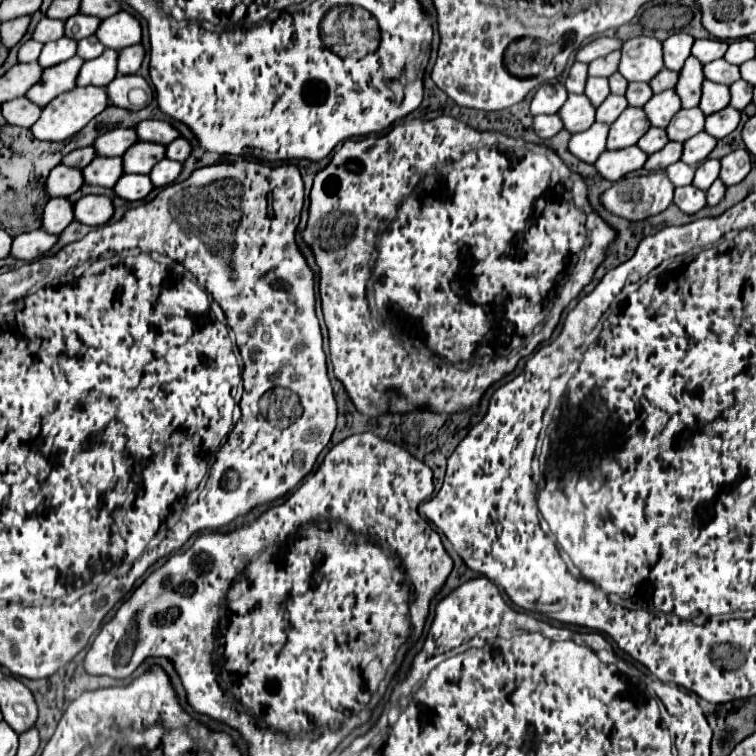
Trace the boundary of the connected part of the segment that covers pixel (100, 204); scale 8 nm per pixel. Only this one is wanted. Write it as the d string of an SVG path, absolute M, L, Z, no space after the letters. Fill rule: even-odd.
M82 196L78 202L74 202L74 220L88 226L106 224L112 214L114 206L108 196Z

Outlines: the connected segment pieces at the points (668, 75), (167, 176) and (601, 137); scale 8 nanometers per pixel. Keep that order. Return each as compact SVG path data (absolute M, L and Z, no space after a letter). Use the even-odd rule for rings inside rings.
M660 70L648 84L652 88L652 92L662 92L662 90L668 90L668 88L674 88L676 86L676 80L678 80L678 72L672 72L672 70Z
M164 158L164 160L160 160L156 164L156 168L152 168L152 172L148 176L150 176L150 180L152 180L154 186L162 188L162 186L172 184L178 178L180 170L182 170L182 164L180 162L174 162L174 160L166 160Z
M594 122L588 130L572 134L572 138L568 142L568 150L576 158L580 158L588 164L594 164L596 158L606 150L606 134L608 134L608 124Z

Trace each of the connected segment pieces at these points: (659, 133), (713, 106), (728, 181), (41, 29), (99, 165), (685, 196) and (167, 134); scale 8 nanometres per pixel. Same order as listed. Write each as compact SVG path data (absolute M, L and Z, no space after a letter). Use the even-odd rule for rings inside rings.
M650 126L648 132L638 140L636 146L640 146L640 150L644 150L646 154L652 154L656 150L662 150L668 142L668 136L666 136L666 130L664 128L654 128Z
M704 80L704 84L702 84L702 98L700 98L700 104L698 104L704 114L718 112L718 110L726 108L728 102L730 102L728 86Z
M734 150L720 160L720 180L726 186L738 184L750 172L750 154L746 150Z
M42 18L32 32L32 40L42 44L50 40L58 40L62 36L64 36L64 20L50 20L50 18Z
M98 158L82 170L84 182L90 186L112 188L122 176L122 158Z
M682 186L674 190L674 204L684 214L696 214L700 208L706 206L706 192L694 188L694 186Z
M142 120L134 126L138 140L146 142L158 142L158 144L170 144L174 138L178 138L178 132L166 122L166 120Z

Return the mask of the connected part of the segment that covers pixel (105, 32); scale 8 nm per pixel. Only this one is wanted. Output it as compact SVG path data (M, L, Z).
M116 12L110 18L104 18L100 22L100 28L96 30L96 38L112 50L120 50L132 44L138 44L142 38L140 22L128 14L128 12Z

